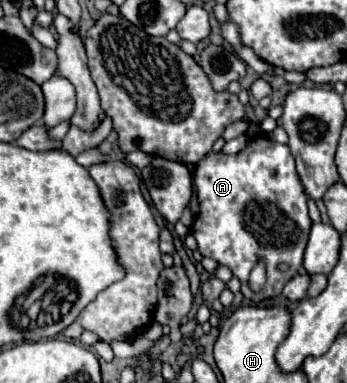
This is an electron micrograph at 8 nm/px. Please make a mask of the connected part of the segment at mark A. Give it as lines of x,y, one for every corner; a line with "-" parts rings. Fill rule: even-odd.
260,136
250,140
238,154
208,154
196,164
194,190
200,212
192,224
192,234
200,254
232,270
242,282
246,302
260,304
276,298
284,284
298,274
312,226
304,186
296,174
290,148
276,142
272,144
270,138
-
258,260
266,266
266,286
256,294
248,288
248,274
-
282,264
286,264
288,270
282,270

